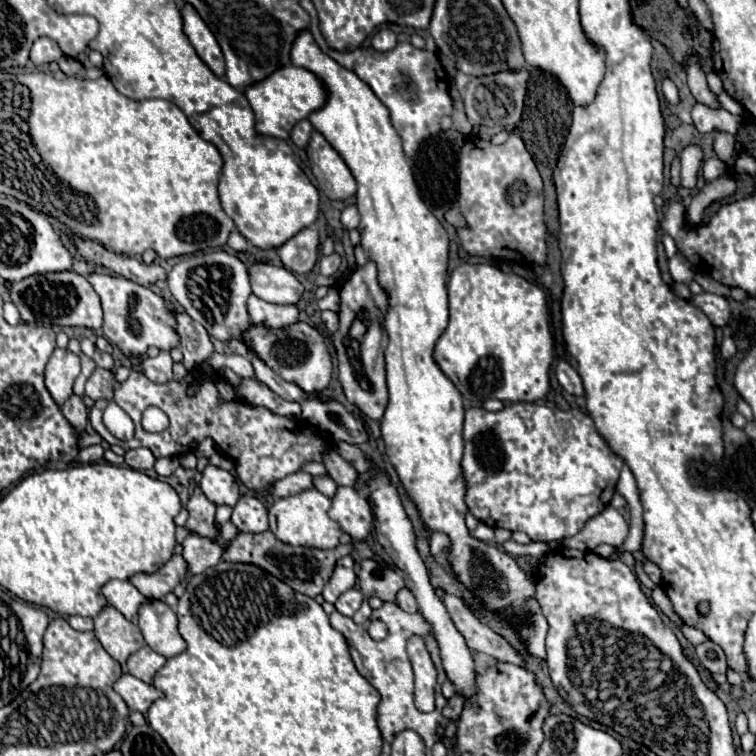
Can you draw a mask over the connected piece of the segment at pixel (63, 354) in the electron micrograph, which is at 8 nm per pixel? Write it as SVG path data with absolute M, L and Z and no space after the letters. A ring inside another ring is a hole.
M54 349L44 371L44 383L58 407L64 405L64 401L72 395L72 385L78 373L80 357L76 357L68 349Z

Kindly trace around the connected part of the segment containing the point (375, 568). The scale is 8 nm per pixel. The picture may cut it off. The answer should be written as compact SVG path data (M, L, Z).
M372 559L364 560L360 567L358 584L367 599L376 595L382 601L394 601L396 593L404 587L402 575L392 567L384 567Z

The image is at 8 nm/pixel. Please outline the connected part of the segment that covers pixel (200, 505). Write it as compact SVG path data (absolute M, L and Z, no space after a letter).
M196 487L194 493L190 495L188 511L190 511L190 517L188 517L186 527L188 527L194 535L204 535L204 537L214 539L216 533L218 533L218 529L214 527L216 505L204 497L202 489Z

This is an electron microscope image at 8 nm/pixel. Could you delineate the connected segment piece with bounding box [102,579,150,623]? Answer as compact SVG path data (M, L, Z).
M120 579L108 581L102 591L104 591L108 603L112 607L116 607L132 623L138 623L140 605L150 603L150 599L144 597L130 581L120 581Z

